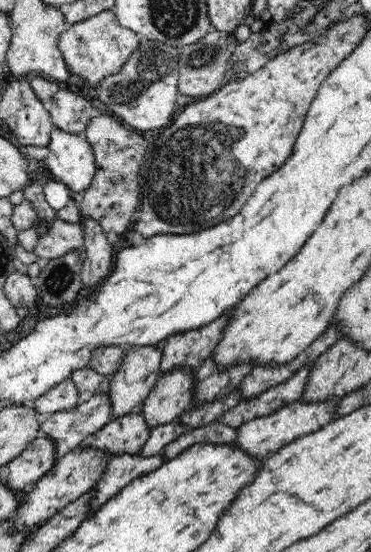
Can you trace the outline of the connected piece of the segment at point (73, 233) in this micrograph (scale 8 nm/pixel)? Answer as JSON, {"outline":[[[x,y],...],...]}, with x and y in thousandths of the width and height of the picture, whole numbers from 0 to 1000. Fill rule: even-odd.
{"outline":[[[154,395],[129,415],[116,415],[113,426],[86,451],[111,475],[167,466],[183,455],[216,453],[226,442],[226,420],[218,402],[189,404]]]}

